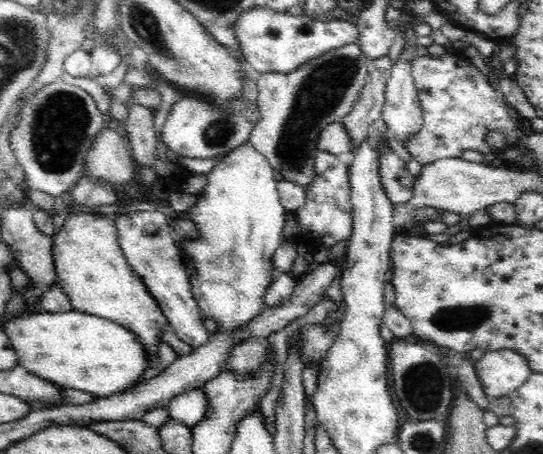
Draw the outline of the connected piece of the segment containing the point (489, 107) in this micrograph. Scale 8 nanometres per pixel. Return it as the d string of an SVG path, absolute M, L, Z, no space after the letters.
M459 52L448 53L442 57L430 55L417 57L411 62L411 74L418 90L418 99L423 112L423 124L420 131L409 137L404 146L413 159L422 165L442 158L457 158L463 150L478 150L483 155L495 153L485 144L486 134L493 129L503 129L508 144L516 146L519 136L518 116L506 104L498 89L473 63Z

